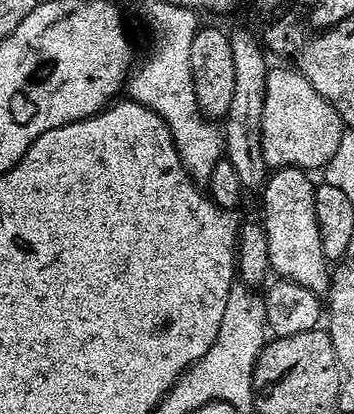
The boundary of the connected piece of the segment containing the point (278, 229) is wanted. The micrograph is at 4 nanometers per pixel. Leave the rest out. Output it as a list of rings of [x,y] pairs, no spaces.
[[[299,167],[275,169],[267,177],[262,189],[262,223],[271,271],[279,279],[298,282],[298,286],[306,286],[306,290],[324,294],[330,283],[330,261],[322,246],[316,217],[317,185],[312,184],[311,178],[307,171]]]

